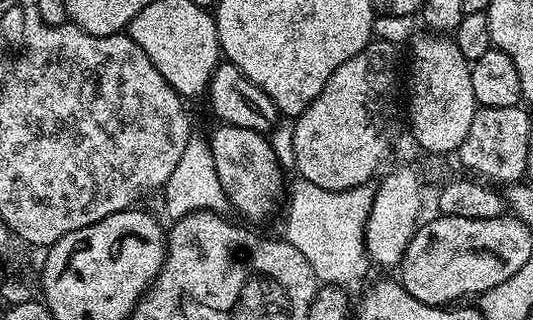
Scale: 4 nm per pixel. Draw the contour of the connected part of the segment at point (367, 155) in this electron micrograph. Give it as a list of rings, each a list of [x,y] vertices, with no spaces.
[[[373,38],[358,53],[354,53],[354,57],[350,57],[350,61],[342,61],[342,65],[338,65],[338,69],[334,69],[334,73],[330,77],[330,81],[326,81],[326,85],[322,89],[322,93],[318,93],[318,97],[314,97],[314,101],[310,101],[310,105],[302,112],[301,115],[295,116],[292,123],[292,132],[294,133],[294,161],[296,162],[294,171],[297,176],[306,181],[313,182],[318,185],[319,189],[326,190],[348,190],[354,186],[362,186],[369,182],[376,171],[376,166],[384,159],[384,154],[392,147],[392,142],[396,139],[396,134],[400,131],[400,119],[402,123],[402,91],[400,95],[400,51],[401,48],[397,44],[390,41]]]

